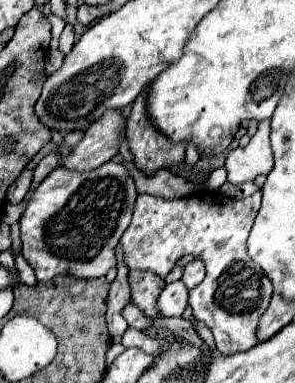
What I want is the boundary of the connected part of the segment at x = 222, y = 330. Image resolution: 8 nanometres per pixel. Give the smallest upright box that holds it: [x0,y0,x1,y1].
[119,191,271,355]

